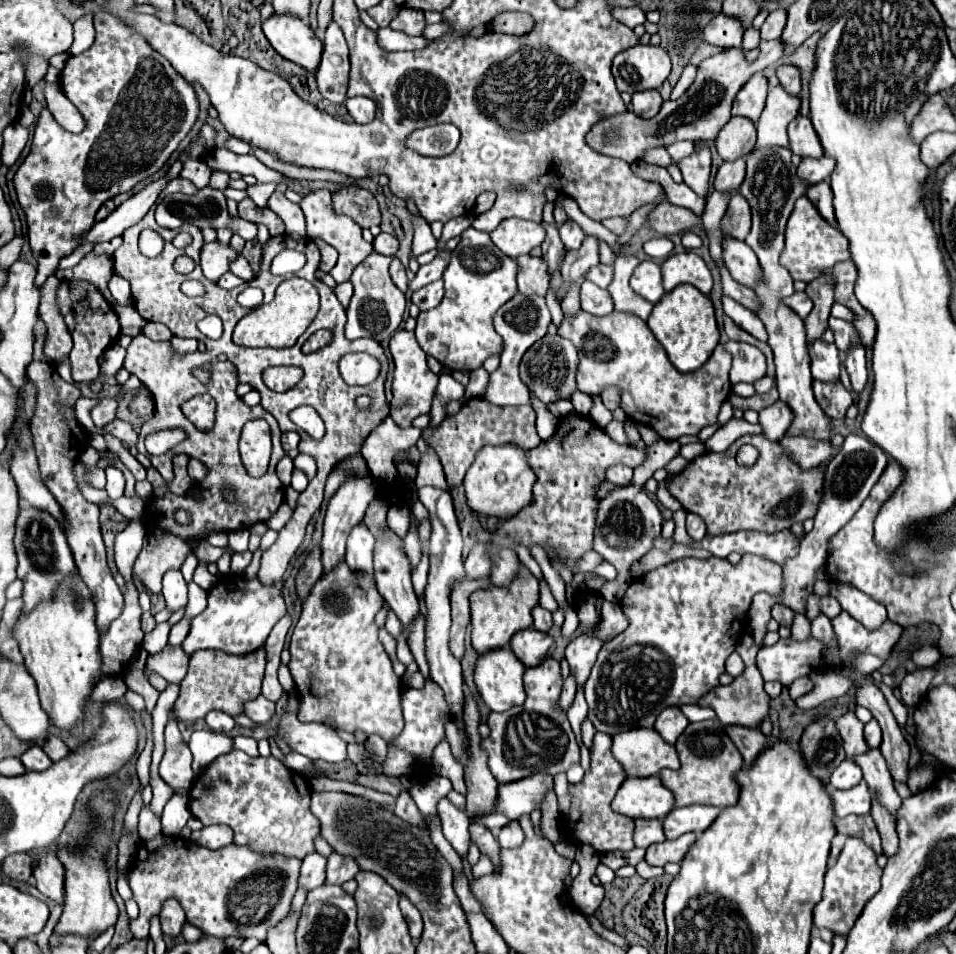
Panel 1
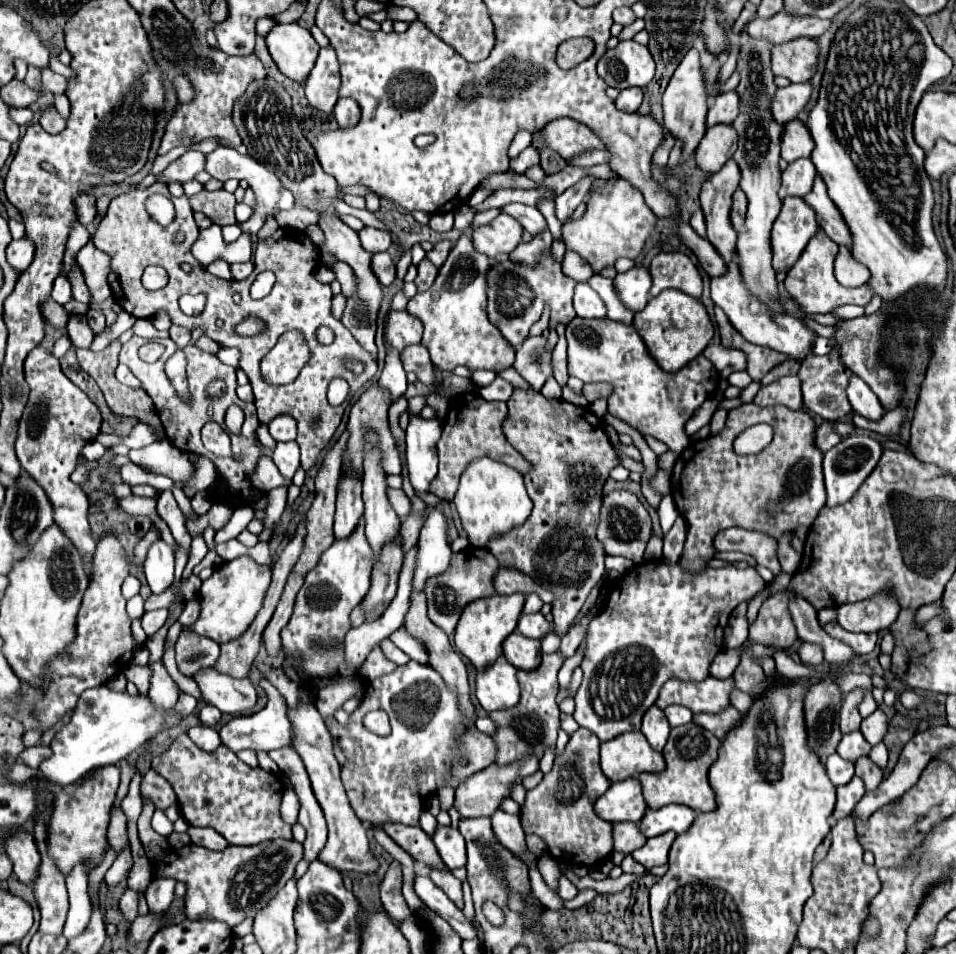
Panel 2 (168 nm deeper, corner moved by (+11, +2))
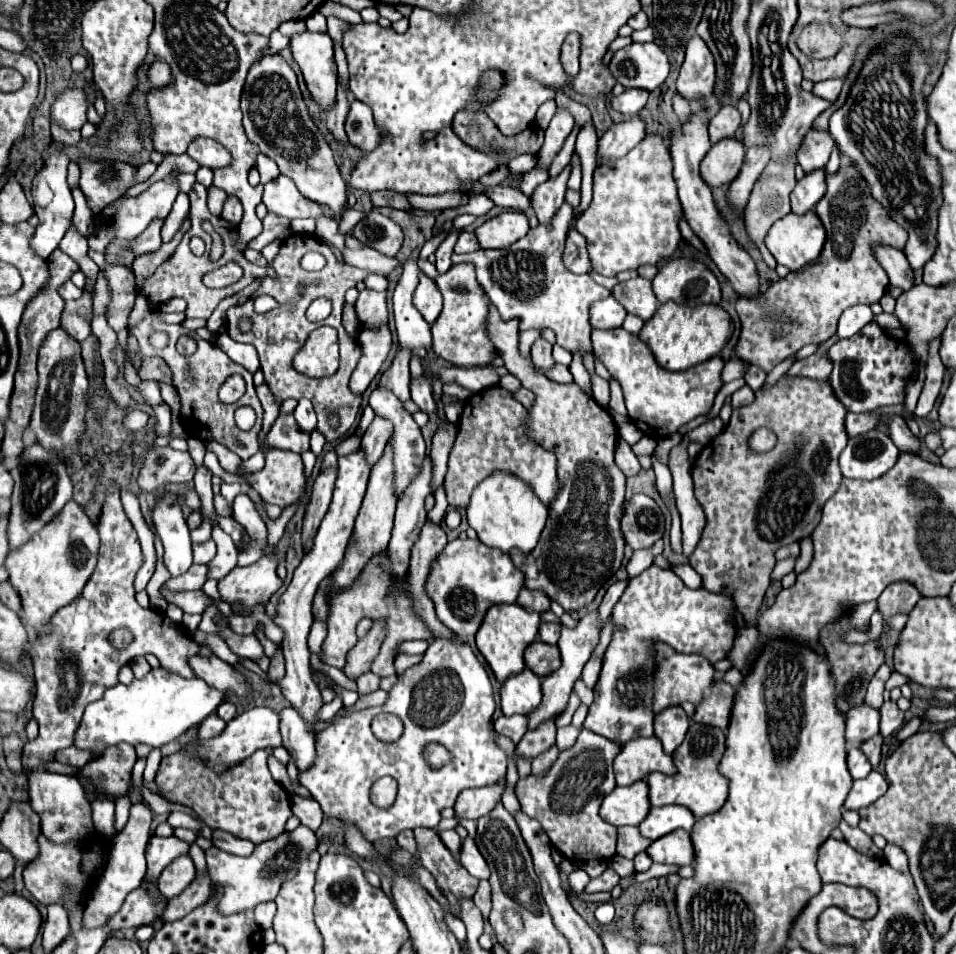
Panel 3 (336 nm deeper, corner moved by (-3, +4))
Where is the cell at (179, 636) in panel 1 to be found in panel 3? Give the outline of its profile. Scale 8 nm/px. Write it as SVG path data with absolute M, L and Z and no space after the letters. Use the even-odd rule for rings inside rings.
M212 540L202 542L202 544L194 544L192 552L194 552L194 564L208 564L216 554L216 544Z

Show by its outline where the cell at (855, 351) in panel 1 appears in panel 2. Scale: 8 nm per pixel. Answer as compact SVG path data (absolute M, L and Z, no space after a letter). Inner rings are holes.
M852 376L848 380L848 386L846 386L846 394L848 394L848 400L852 404L852 410L868 420L878 420L882 418L884 414L884 408L882 404L878 402L878 396L870 390L870 386L866 386L866 382L862 382L862 378L858 376Z

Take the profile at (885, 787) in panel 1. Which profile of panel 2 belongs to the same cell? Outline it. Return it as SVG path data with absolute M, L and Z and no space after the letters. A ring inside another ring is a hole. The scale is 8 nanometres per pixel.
M856 730L856 732L850 732L846 734L840 744L838 744L838 754L850 762L856 762L858 758L862 756L868 756L872 750L872 746L864 740L864 736Z

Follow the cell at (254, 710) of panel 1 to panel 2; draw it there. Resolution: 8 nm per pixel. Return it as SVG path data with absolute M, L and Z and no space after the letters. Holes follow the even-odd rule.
M202 668L194 678L202 690L206 704L216 706L222 714L242 716L248 714L256 704L256 690L248 678L236 680L216 670Z

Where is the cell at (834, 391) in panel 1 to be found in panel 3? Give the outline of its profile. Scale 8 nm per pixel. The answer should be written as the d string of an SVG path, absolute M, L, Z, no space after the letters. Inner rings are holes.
M876 322L866 324L860 332L850 338L838 340L828 356L834 362L834 370L830 374L830 384L838 396L838 400L850 412L870 412L880 406L904 404L904 388L908 384L908 376L916 370L914 358L910 356L904 340L894 340L886 330L882 330Z

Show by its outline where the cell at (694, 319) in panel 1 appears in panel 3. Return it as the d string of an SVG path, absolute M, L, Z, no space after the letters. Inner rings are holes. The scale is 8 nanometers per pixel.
M674 302L662 304L638 334L638 338L654 354L656 362L664 370L676 370L676 372L706 362L708 358L720 354L720 350L726 346L730 336L732 336L732 320L724 308L714 304L684 308Z

